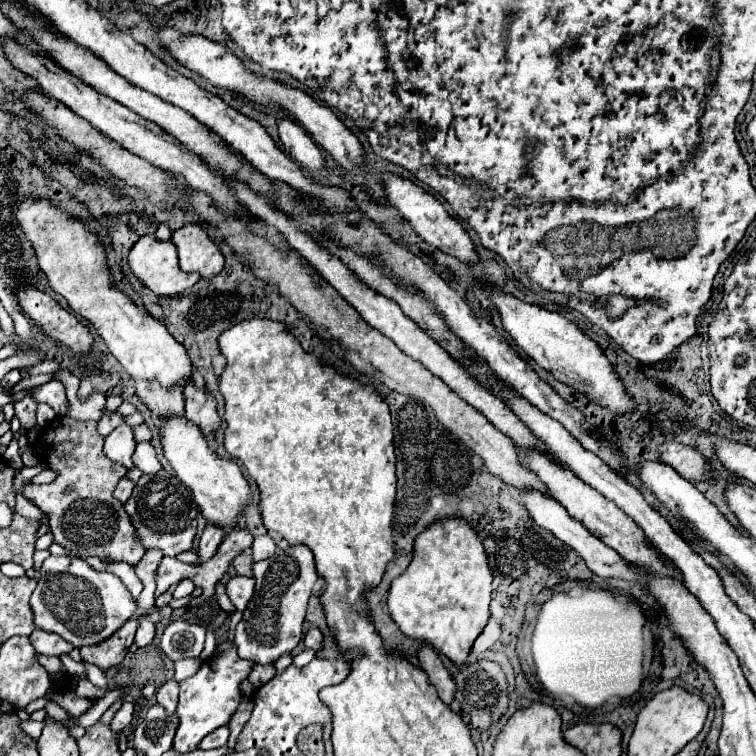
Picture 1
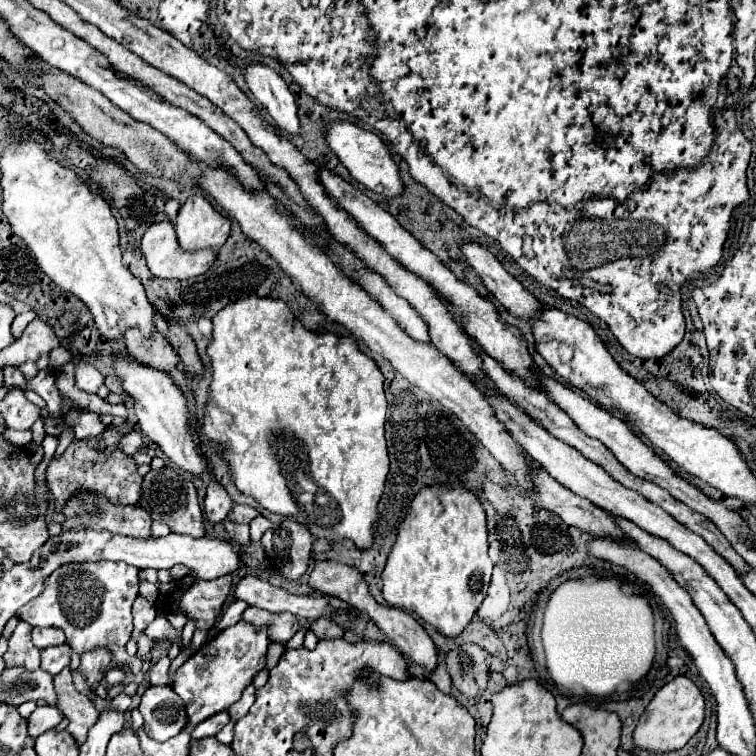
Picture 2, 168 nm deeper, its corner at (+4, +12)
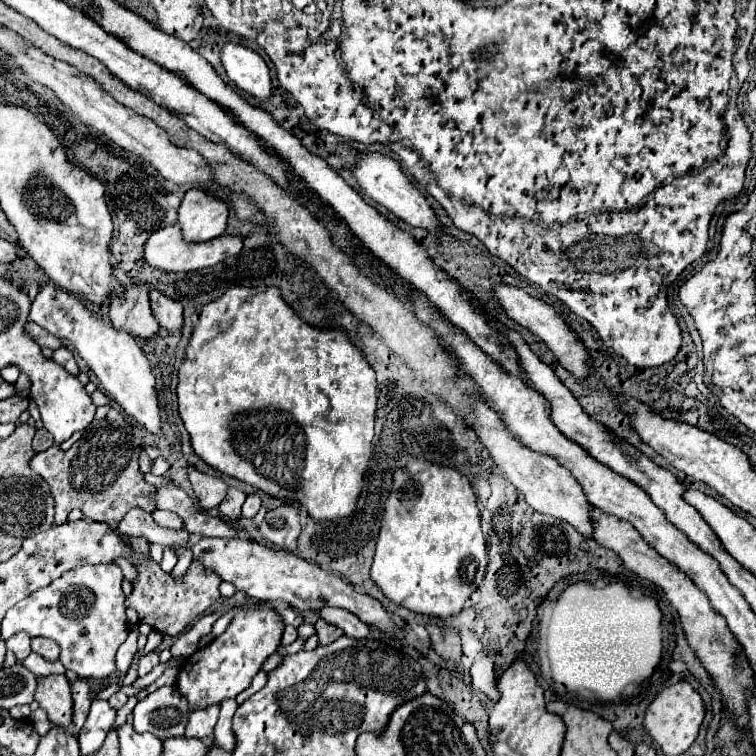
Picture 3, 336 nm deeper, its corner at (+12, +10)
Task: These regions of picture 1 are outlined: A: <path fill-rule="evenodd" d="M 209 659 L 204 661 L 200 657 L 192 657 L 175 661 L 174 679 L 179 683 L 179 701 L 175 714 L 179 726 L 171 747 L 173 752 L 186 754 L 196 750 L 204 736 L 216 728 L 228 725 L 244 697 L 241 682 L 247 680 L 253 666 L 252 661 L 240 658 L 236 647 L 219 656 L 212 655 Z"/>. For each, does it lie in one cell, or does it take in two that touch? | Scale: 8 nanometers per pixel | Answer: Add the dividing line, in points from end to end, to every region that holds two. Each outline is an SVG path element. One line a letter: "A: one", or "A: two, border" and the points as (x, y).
A: two, border (205, 661), (192, 675), (179, 683)

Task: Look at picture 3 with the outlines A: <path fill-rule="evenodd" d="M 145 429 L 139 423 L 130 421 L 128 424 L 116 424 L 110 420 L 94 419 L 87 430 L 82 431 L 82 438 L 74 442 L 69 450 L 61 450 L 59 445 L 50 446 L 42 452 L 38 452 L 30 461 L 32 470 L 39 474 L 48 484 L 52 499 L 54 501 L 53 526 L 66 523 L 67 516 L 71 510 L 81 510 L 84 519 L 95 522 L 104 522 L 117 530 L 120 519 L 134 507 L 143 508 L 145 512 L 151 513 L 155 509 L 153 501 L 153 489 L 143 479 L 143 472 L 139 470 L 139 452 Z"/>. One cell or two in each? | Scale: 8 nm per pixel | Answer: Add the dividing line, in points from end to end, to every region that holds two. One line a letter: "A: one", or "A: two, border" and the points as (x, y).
A: one

